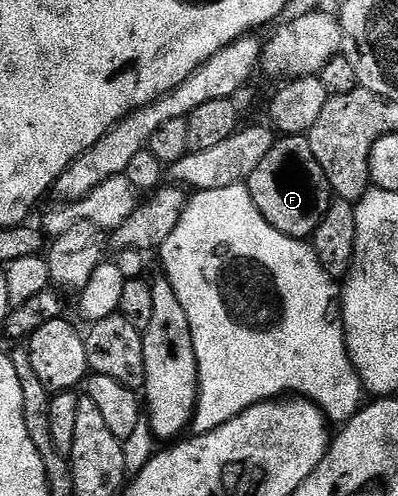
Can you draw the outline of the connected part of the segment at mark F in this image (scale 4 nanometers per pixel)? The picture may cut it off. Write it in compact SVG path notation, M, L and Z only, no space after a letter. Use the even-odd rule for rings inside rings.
M305 135L278 136L271 151L263 155L259 167L255 167L249 176L247 188L263 219L267 219L275 231L283 231L283 235L298 239L312 238L334 201L333 188L329 186L327 175L323 175L323 167L319 167L319 159L315 159L309 138Z

